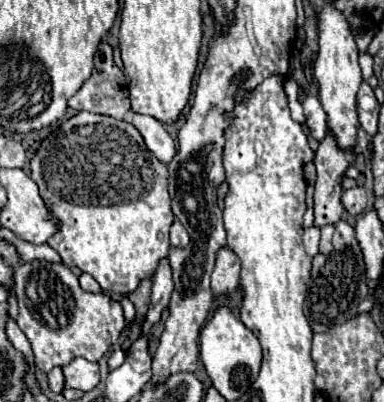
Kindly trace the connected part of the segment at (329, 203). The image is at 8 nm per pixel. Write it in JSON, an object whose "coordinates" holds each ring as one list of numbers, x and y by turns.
{"coordinates":[[328,133,318,147,318,155,314,157,314,165,318,171,318,179,314,185,314,225,336,225,342,219,342,179,348,165,356,159,356,151,340,149,336,137]]}

